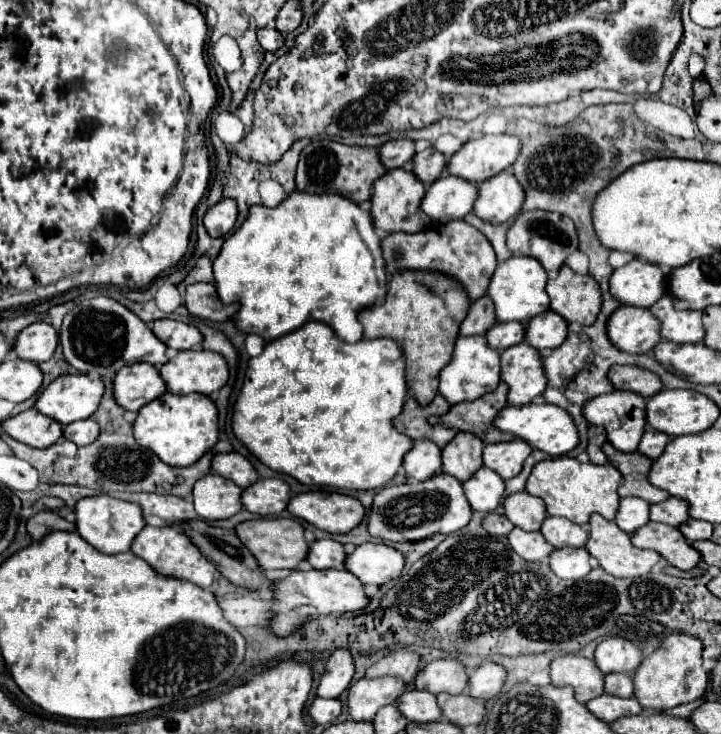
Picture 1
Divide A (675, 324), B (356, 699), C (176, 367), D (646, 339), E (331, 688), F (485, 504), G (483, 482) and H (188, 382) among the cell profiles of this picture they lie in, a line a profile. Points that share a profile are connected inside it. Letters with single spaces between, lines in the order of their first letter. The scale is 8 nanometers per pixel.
A
B
C H
D
E
F G

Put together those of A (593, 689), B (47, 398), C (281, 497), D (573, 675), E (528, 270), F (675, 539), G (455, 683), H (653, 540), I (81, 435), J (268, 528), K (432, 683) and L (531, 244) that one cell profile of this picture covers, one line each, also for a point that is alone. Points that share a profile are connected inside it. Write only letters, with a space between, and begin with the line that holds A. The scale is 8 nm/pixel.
A D
B
C
E
F H
G K
I
J
L

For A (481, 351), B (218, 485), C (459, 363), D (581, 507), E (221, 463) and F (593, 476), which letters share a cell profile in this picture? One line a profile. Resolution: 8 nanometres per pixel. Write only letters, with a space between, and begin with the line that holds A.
A C
B
D F
E

